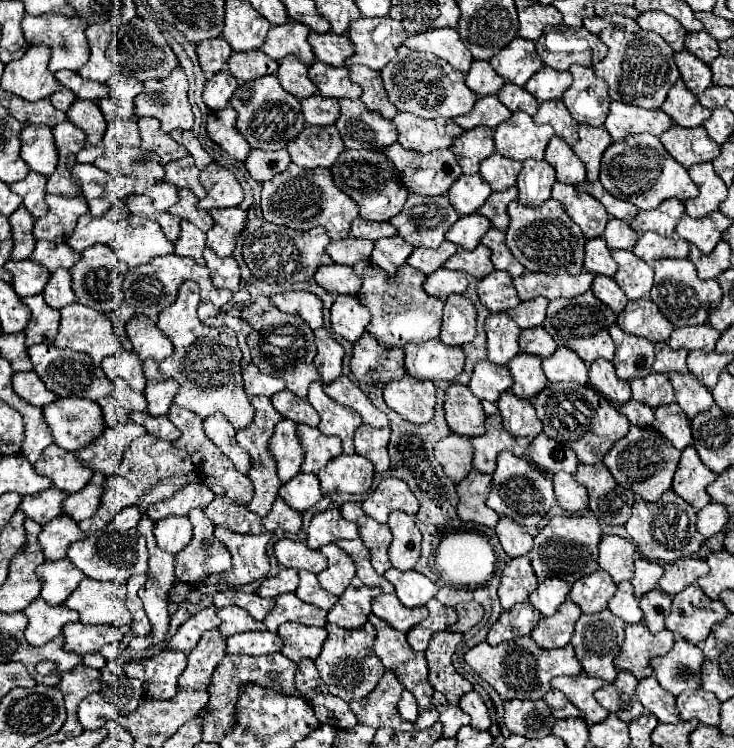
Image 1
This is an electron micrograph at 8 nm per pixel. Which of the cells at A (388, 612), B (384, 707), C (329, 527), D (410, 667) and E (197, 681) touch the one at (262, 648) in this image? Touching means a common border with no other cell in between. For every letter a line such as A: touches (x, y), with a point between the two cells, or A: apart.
A: apart
B: apart
C: apart
D: apart
E: touches (225, 647)

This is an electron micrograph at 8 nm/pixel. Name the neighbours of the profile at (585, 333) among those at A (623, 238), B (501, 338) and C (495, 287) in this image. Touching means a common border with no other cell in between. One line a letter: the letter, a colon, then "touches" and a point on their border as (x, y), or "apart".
A: apart
B: apart
C: apart

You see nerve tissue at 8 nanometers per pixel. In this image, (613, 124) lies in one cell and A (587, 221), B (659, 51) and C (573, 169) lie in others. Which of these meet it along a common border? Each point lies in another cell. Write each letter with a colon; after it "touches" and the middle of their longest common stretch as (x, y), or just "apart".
A: apart
B: touches (636, 105)
C: apart

